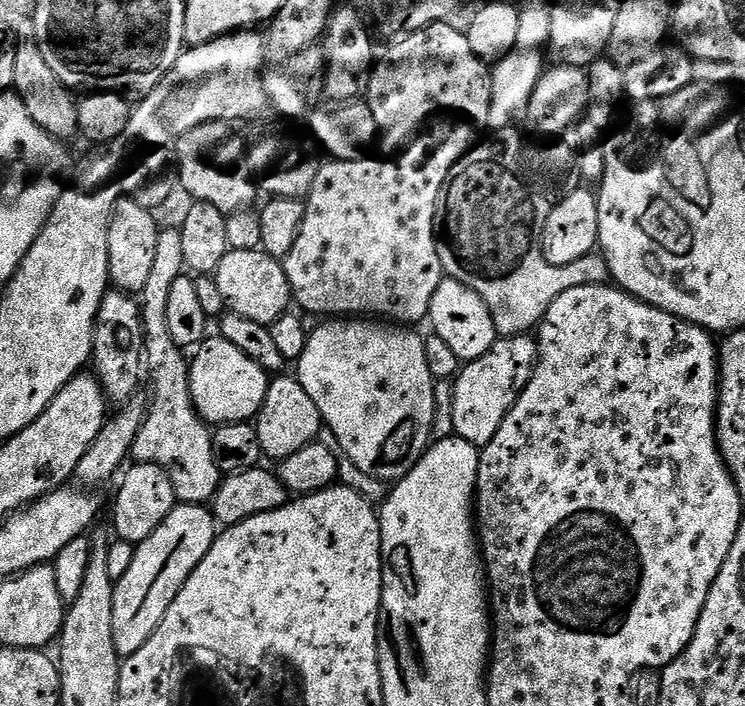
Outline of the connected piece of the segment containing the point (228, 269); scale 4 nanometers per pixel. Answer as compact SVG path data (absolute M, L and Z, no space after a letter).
M230 250L224 255L222 262L216 268L214 279L218 290L222 294L225 305L231 311L236 312L239 316L246 318L250 322L271 326L285 316L289 311L288 304L291 305L293 303L292 287L284 273L283 263L274 259L273 256L267 256L263 250L240 250L238 252Z

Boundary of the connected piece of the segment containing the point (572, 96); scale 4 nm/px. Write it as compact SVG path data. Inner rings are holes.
M565 64L549 67L536 83L523 119L515 126L499 129L493 140L477 143L447 185L442 200L442 228L448 231L452 252L460 263L454 272L455 279L477 292L482 302L486 302L501 337L531 333L544 319L558 294L574 286L603 284L609 279L608 265L603 262L592 264L588 260L580 260L561 268L550 266L544 257L542 243L544 223L546 218L550 218L550 210L557 200L566 198L581 183L575 128L585 115L587 106L587 71Z

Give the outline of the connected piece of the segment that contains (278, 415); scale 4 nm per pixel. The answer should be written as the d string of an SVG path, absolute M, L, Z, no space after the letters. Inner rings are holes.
M280 374L268 385L268 393L260 415L254 421L260 451L275 462L283 462L292 454L298 454L307 444L313 443L319 437L322 429L320 411L314 406L314 398L302 390L299 380L288 374Z

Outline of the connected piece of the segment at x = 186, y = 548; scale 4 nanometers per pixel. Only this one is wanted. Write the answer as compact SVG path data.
M177 503L162 526L158 526L158 530L150 534L150 538L135 545L134 562L130 562L130 570L126 570L126 574L122 574L122 578L116 581L114 590L114 646L121 658L133 656L135 652L142 650L142 646L146 646L154 630L158 630L162 618L166 618L166 610L170 610L174 598L178 598L182 586L190 578L198 562L206 558L217 535L218 521L205 505Z

